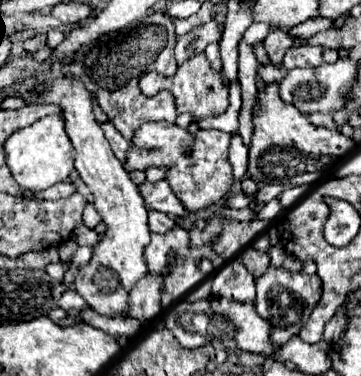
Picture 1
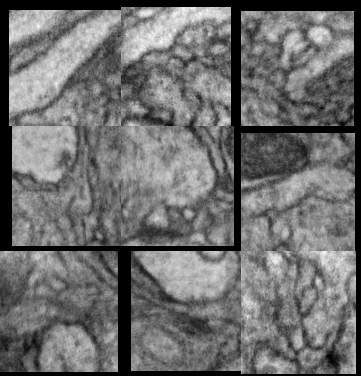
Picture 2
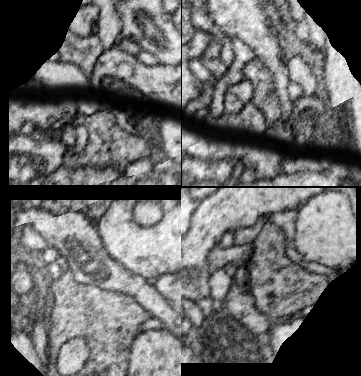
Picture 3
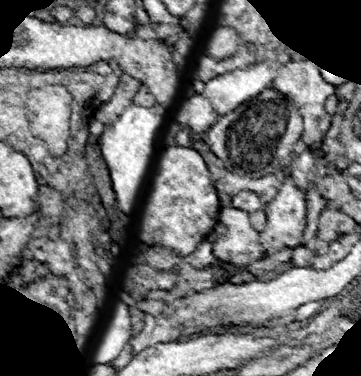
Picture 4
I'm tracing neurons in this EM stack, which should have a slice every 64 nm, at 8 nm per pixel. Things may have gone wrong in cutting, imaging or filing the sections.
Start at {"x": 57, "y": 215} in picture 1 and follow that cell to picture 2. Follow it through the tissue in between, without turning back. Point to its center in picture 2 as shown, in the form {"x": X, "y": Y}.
{"x": 28, "y": 202}

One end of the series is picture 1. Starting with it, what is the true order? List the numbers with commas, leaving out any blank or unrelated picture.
1, 3, 2, 4

